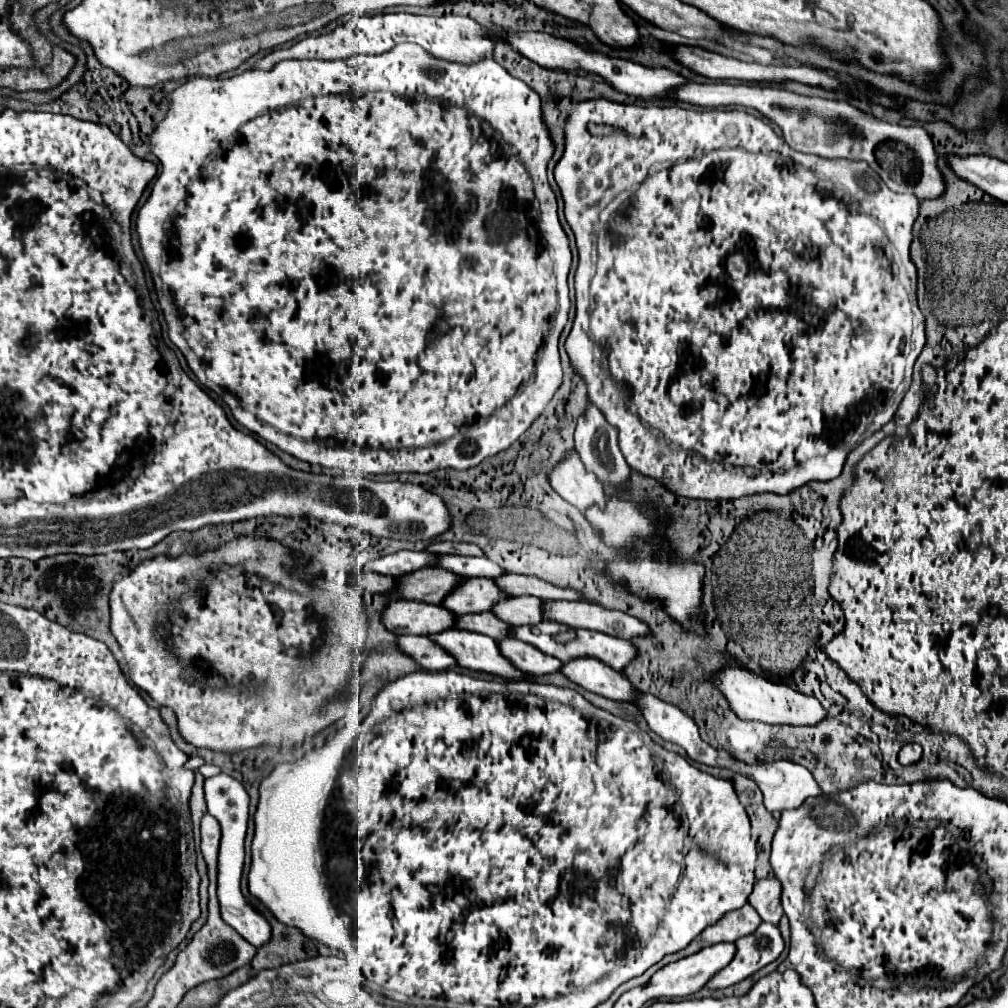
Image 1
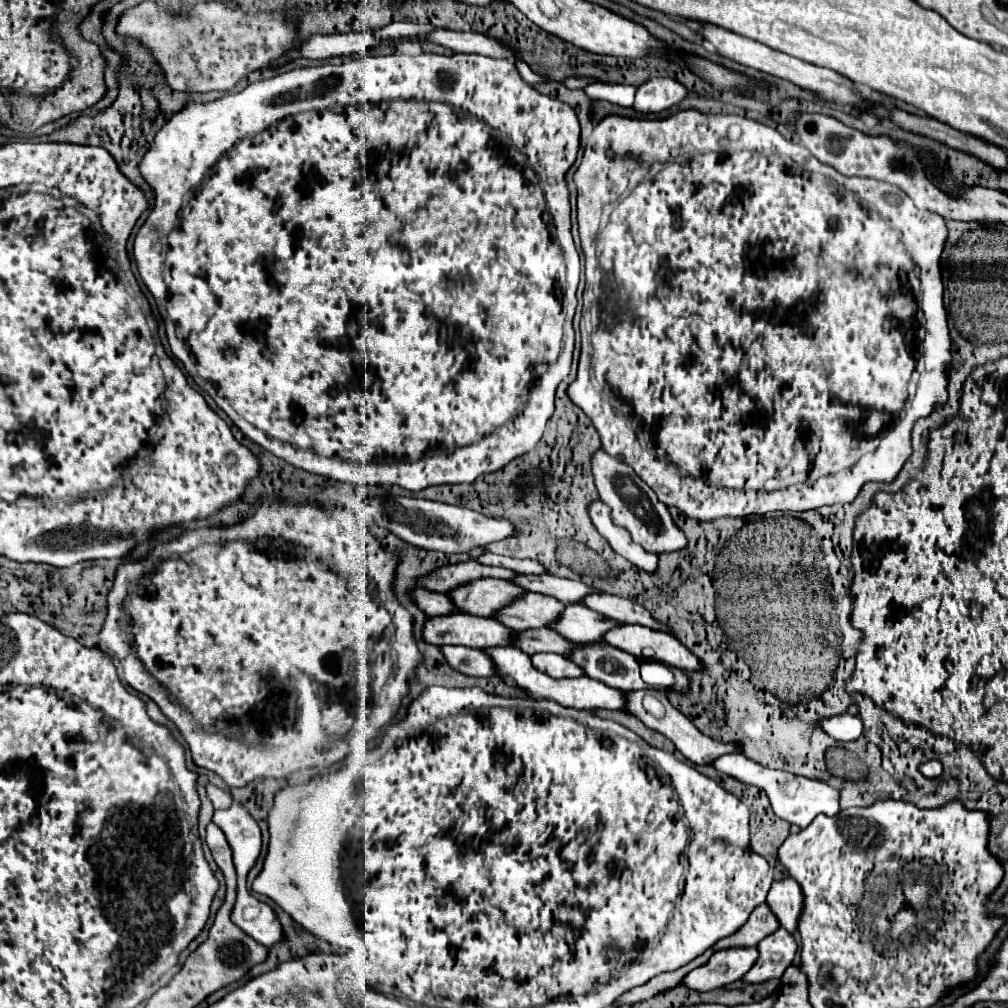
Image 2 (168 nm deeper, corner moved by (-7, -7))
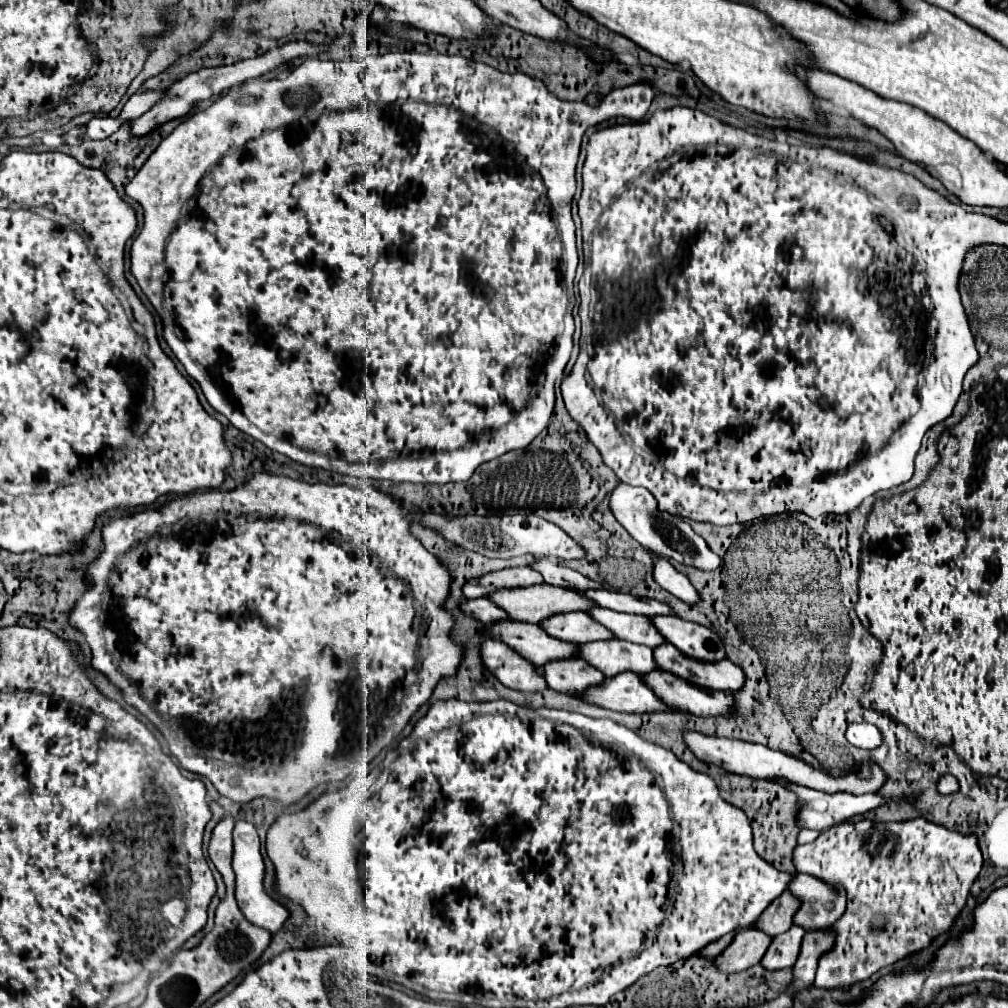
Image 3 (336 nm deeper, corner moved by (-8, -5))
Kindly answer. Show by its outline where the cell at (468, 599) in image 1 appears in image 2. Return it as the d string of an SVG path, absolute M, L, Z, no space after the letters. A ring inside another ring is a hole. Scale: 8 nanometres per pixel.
M527 591L511 605L501 609L497 613L497 621L505 623L515 631L541 629L555 623L561 617L561 611L565 611L565 605L561 601L541 593Z

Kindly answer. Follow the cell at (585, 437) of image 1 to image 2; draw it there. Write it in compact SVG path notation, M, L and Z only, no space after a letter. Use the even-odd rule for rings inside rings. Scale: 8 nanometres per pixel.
M597 451L593 455L593 477L599 489L601 501L611 509L613 523L627 529L635 543L639 543L649 553L673 553L687 547L685 533L675 525L665 503L657 499L657 495L637 477L635 471L629 469L623 461L607 455L605 451Z

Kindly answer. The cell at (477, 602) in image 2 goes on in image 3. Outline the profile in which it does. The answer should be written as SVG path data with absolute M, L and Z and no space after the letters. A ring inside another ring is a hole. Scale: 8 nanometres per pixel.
M538 583L538 585L530 585L530 587L520 587L520 589L494 589L494 593L488 595L488 599L498 605L500 609L506 609L508 617L514 621L524 621L524 623L538 623L554 613L566 613L566 611L586 611L592 609L594 603L588 601L586 597L578 595L572 589L562 589L562 587L554 587L550 583Z

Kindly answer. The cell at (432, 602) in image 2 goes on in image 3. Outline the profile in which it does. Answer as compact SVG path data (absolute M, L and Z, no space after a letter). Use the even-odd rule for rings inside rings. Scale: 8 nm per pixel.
M464 599L460 605L460 611L464 615L470 615L474 619L478 619L480 623L492 623L492 621L500 621L500 619L508 619L506 613L502 609L498 609L490 599Z

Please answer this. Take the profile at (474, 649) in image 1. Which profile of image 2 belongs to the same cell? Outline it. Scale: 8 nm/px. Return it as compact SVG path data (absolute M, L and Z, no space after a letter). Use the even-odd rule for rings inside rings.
M493 647L493 649L485 649L491 659L497 665L497 675L509 685L509 687L517 687L523 689L531 699L549 699L555 701L559 705L565 707L575 707L575 709L625 709L625 691L613 689L597 679L589 679L589 677L579 677L579 679L553 679L541 671L537 671L531 663L531 657L527 653L523 653L517 647Z

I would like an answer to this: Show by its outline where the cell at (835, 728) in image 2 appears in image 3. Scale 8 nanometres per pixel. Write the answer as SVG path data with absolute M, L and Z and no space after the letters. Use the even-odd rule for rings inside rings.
M850 723L846 727L846 739L850 745L862 749L874 749L882 743L880 731L870 723Z

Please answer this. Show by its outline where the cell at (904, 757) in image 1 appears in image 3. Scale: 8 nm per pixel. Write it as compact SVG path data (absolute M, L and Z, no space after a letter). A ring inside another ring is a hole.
M946 773L946 775L942 775L942 777L938 779L936 789L938 789L940 793L944 793L944 795L946 795L946 793L954 793L954 791L958 791L958 781L956 781L954 775Z

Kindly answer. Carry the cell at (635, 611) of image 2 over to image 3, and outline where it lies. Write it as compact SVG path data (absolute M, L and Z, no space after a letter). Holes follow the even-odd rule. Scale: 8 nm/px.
M654 615L650 621L668 643L688 657L702 661L720 661L726 657L722 639L708 627L684 621L676 615Z

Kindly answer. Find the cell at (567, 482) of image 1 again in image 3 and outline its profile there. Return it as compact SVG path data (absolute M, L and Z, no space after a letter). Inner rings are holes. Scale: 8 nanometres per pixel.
M652 553L652 577L654 581L666 589L668 593L672 593L674 597L686 601L686 603L696 603L698 601L698 593L692 587L692 583L688 581L686 575L682 575L666 557Z

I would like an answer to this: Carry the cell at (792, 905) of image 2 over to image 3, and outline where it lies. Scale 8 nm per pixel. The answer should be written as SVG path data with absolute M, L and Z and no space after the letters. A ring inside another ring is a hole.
M796 873L788 883L788 891L800 899L800 909L794 915L794 925L806 931L822 931L830 927L846 909L846 897L826 889L816 877Z

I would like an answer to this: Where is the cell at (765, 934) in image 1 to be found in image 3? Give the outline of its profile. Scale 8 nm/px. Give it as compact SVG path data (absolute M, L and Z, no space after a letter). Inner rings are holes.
M792 925L786 933L772 937L772 943L766 951L766 955L762 957L760 965L766 971L780 971L780 969L788 969L796 963L798 953L800 953L800 943L804 937L804 929L798 925Z

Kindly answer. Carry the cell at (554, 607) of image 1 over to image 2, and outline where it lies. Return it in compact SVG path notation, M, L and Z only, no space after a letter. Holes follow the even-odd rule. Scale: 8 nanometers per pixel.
M621 625L605 635L605 641L617 649L629 651L641 661L659 661L681 671L701 671L703 665L683 643L673 635L653 631L641 625Z

